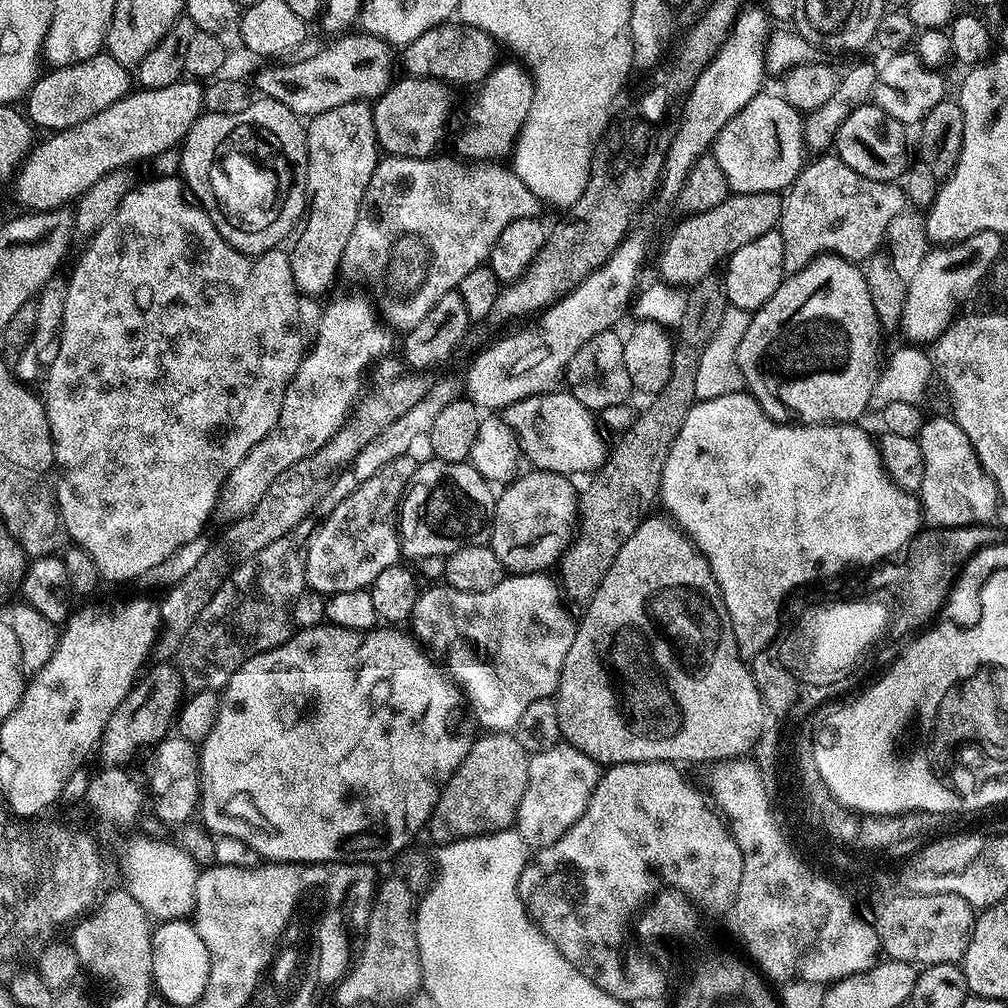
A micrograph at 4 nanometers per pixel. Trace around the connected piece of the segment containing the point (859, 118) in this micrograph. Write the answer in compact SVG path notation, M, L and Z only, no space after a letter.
M875 102L864 104L842 126L836 135L835 155L840 157L854 174L862 174L862 178L877 180L883 184L896 182L903 177L910 167L908 160L908 136L906 126L890 114L886 114Z

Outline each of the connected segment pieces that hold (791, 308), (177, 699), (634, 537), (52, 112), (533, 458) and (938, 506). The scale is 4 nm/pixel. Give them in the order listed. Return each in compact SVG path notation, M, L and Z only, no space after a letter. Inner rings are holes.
M825 254L811 260L802 270L785 275L784 280L774 290L772 297L765 302L762 307L752 312L752 321L742 334L742 342L738 342L736 351L736 361L742 370L747 391L764 407L770 414L780 414L785 408L788 412L793 412L795 419L801 424L851 424L859 421L859 417L868 410L870 394L874 389L874 384L879 378L882 367L882 355L880 356L880 336L882 329L878 316L875 314L874 305L870 298L870 291L867 289L867 278L859 263L847 260L841 256Z
M156 662L153 665L132 685L128 697L121 702L118 710L114 710L114 714L110 714L110 722L106 722L106 730L100 735L98 745L98 756L100 752L105 765L128 766L143 748L151 749L165 739L173 727L182 702L180 675L171 663Z
M649 515L648 519L622 542L622 550L614 558L610 570L602 578L598 590L587 601L588 609L584 617L579 617L574 642L570 642L570 650L566 654L566 662L562 662L560 685L556 688L555 701L558 710L558 726L561 737L573 744L582 754L594 758L601 766L613 764L629 764L630 762L650 762L663 760L684 764L703 765L706 762L706 730L712 736L712 704L718 704L718 692L724 692L724 642L736 640L734 630L730 626L730 614L724 605L718 582L706 562L706 558L696 549L696 545L676 527L671 519L663 515Z
M101 52L98 55L84 59L82 62L71 64L68 67L51 69L49 73L44 73L29 88L26 96L28 100L24 106L25 113L35 127L48 128L47 131L60 131L68 129L70 126L80 125L86 118L93 117L94 114L100 113L107 106L113 105L114 102L120 101L122 97L128 95L131 91L132 76L129 69L124 64L118 62L112 55L107 52Z
M567 390L543 392L503 409L502 418L512 427L525 461L541 472L560 472L575 477L575 472L594 474L604 465L610 451L604 445L605 433L592 409L582 406Z
M944 416L925 419L918 437L922 446L922 462L926 462L926 474L922 477L918 493L923 515L929 525L938 528L987 524L997 515L1001 498L990 474L986 474L982 462L978 462L978 454L962 426Z

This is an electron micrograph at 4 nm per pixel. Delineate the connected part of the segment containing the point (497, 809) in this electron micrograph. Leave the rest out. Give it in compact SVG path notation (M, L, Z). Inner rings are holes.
M488 730L483 734L485 736L477 735L473 739L466 758L440 791L430 821L430 832L432 828L437 845L468 840L471 836L507 832L515 825L522 794L526 794L530 754L512 732Z

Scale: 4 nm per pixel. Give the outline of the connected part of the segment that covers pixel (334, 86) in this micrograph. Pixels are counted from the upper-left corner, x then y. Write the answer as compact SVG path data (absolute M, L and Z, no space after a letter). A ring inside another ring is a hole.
M360 30L352 34L340 34L333 44L324 44L318 54L307 56L302 62L281 63L280 68L266 68L256 76L256 88L261 97L282 102L301 118L311 118L334 106L374 102L392 85L393 45L384 40L370 38Z

